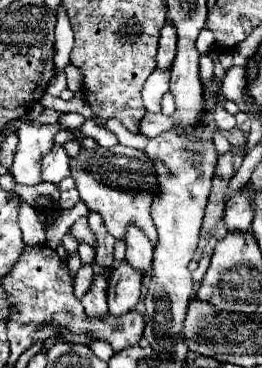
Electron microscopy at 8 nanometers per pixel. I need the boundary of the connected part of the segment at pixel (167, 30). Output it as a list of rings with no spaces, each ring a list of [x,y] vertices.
[[[165,23],[161,29],[159,51],[157,51],[157,69],[169,71],[177,53],[177,31],[171,23]]]

